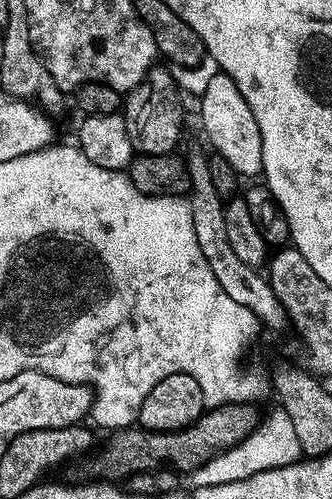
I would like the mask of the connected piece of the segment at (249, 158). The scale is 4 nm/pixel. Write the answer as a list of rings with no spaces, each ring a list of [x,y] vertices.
[[[221,70],[215,73],[202,92],[202,124],[206,127],[206,136],[214,147],[213,151],[223,156],[239,177],[257,177],[262,171],[262,139],[256,118],[244,94],[240,94],[237,82]]]

